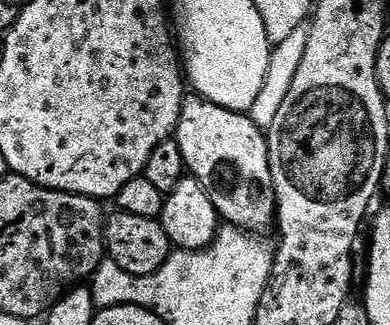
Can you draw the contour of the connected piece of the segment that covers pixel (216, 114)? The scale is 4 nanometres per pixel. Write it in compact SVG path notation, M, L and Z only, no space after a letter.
M187 96L184 97L179 126L173 137L181 148L181 156L185 156L190 177L203 185L209 200L213 200L213 208L217 208L220 219L226 225L238 226L240 230L248 232L267 232L263 230L270 226L272 229L276 225L277 203L269 164L267 136L250 116L237 110L221 108L198 96Z

